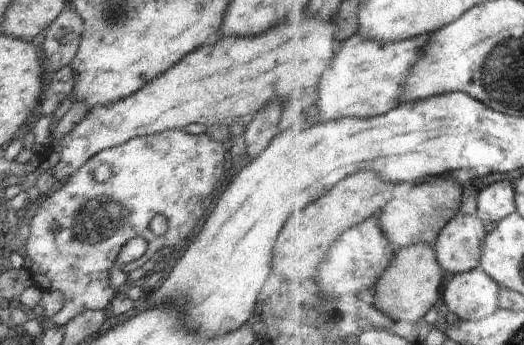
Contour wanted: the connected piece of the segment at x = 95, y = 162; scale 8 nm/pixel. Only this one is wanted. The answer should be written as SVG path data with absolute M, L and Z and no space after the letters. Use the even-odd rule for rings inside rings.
M169 129L145 138L132 138L121 146L98 152L64 181L59 190L43 197L35 220L30 223L25 248L27 256L31 258L31 270L28 271L36 285L43 291L59 291L65 298L63 308L50 318L51 321L55 325L65 326L85 310L108 312L109 304L117 293L109 285L109 270L115 266L119 250L131 238L140 236L148 246L138 260L123 262L120 269L125 273L141 268L157 251L163 251L165 246L175 246L179 240L185 240L199 226L203 204L223 178L228 153L223 143L206 134L192 135L186 130ZM157 214L167 218L168 228L163 236L157 236L149 229L151 220Z

